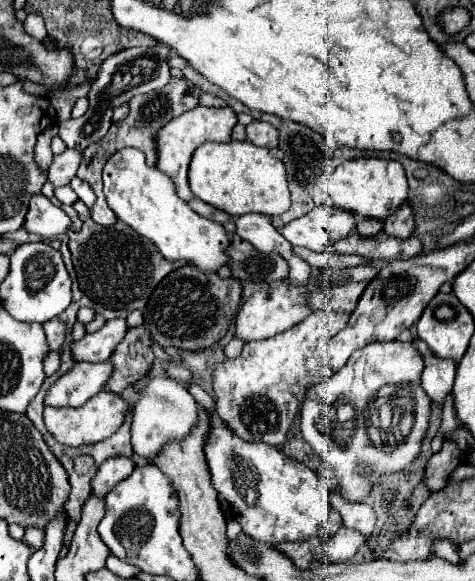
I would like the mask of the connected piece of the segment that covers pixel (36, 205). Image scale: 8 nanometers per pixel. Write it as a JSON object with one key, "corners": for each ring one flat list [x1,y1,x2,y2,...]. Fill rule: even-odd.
{"corners":[[33,194,29,202,29,212,25,216,23,228,27,232,39,234,41,238,53,238,65,234,71,226,71,218,43,194]]}

